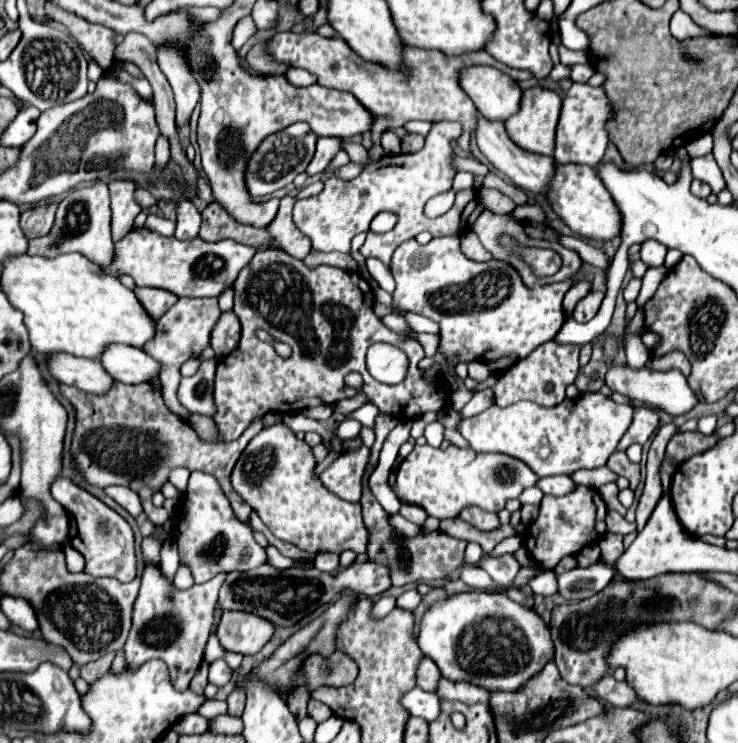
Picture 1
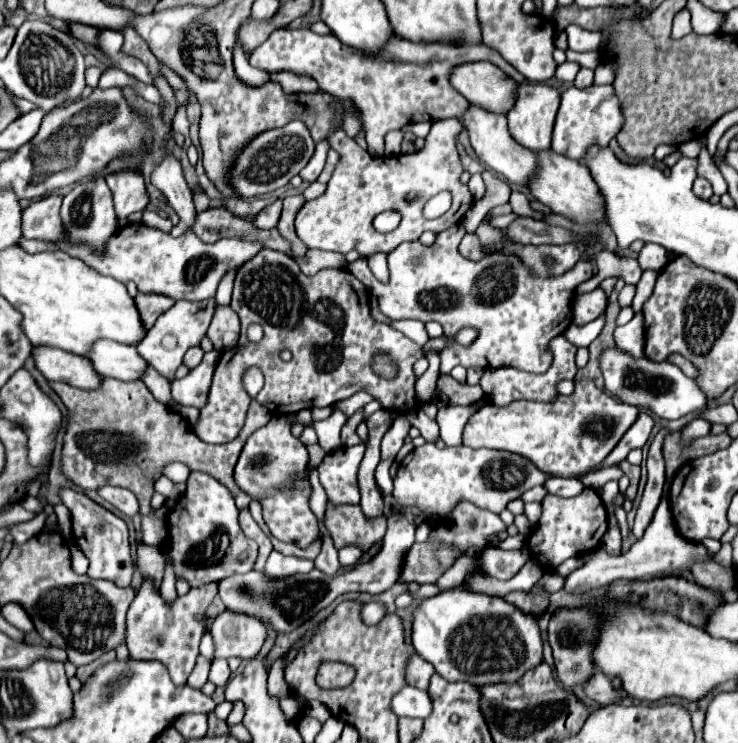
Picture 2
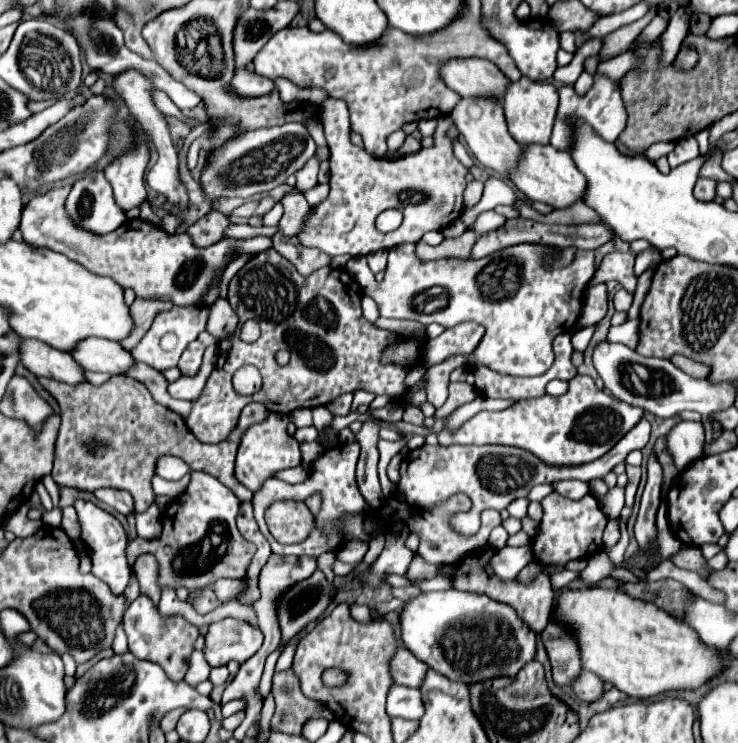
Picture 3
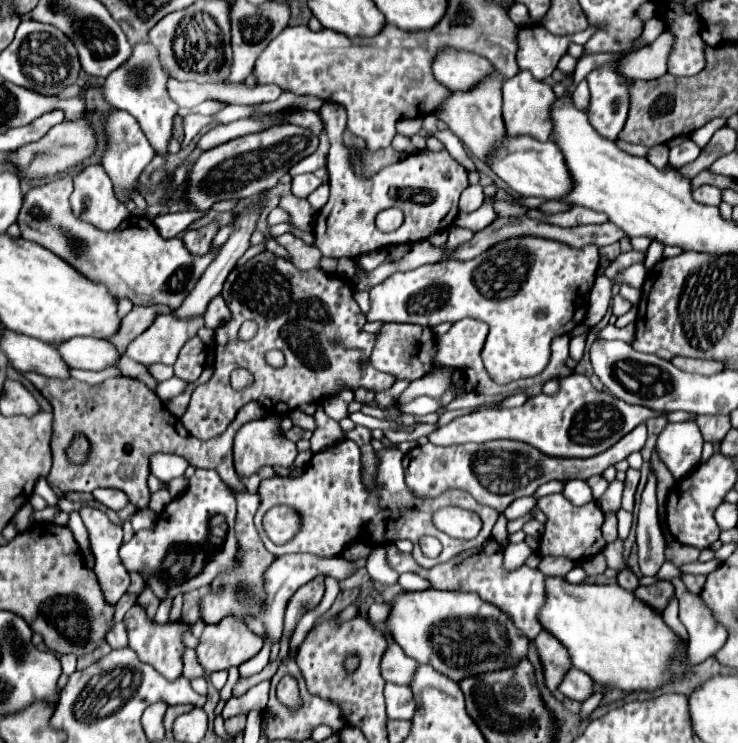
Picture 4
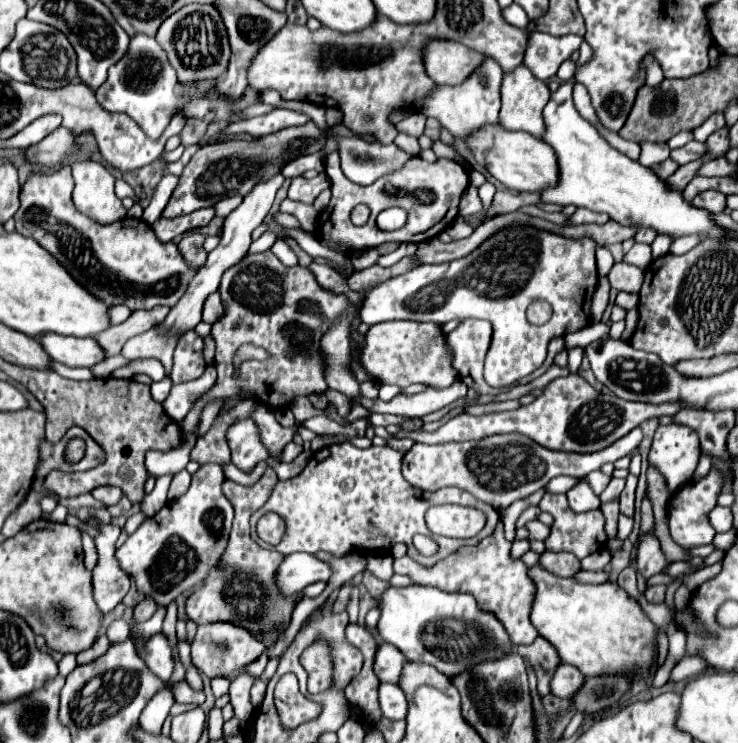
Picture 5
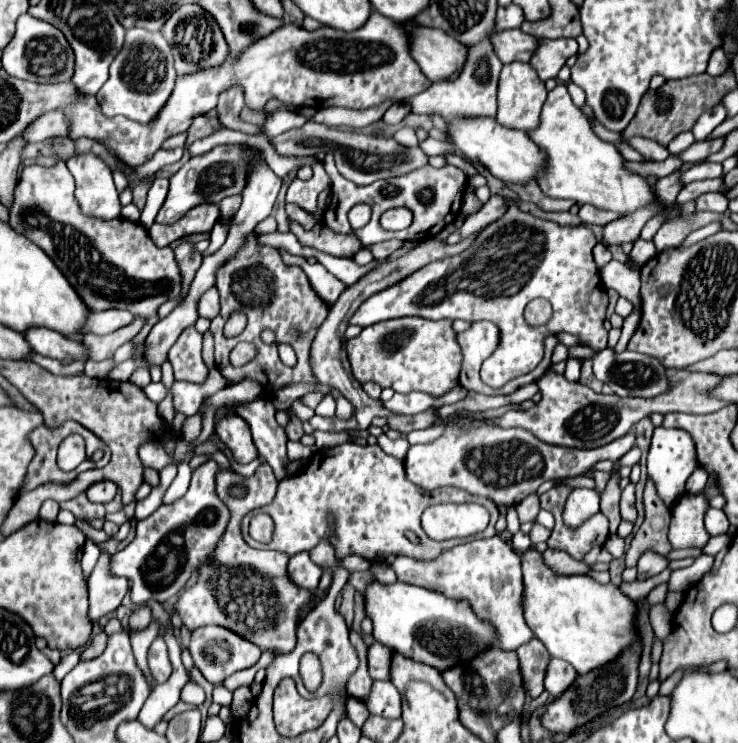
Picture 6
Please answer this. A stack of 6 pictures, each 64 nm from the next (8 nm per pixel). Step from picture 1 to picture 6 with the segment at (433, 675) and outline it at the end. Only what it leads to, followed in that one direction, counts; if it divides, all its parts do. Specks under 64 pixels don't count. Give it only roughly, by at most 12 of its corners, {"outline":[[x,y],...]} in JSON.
{"outline":[[380,642],[368,648],[368,670],[374,680],[388,680],[394,648]]}

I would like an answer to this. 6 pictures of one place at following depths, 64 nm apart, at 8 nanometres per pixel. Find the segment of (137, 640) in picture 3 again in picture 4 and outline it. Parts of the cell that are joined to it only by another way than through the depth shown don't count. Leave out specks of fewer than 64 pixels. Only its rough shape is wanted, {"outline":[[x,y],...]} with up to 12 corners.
{"outline":[[134,604],[124,624],[130,648],[164,678],[184,668],[190,624],[158,624]]}

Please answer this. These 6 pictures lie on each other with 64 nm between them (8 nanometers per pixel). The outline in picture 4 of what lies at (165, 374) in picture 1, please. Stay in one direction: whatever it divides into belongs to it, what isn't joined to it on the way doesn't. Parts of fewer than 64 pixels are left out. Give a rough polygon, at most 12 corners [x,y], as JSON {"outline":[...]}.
{"outline":[[160,314],[124,352],[172,366],[204,316]]}

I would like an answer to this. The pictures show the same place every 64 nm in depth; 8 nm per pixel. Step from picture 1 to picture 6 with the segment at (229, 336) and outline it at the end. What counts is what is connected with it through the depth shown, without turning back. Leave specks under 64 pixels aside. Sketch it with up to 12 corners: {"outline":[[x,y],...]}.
{"outline":[[216,288],[208,290],[198,302],[198,314],[214,320],[220,314]]}

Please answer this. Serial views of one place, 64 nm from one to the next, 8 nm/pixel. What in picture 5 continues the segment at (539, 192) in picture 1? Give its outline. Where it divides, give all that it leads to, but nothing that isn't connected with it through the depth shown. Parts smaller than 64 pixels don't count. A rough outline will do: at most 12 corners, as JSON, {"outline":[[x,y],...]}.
{"outline":[[502,68],[438,86],[422,114],[456,138],[500,124]]}

